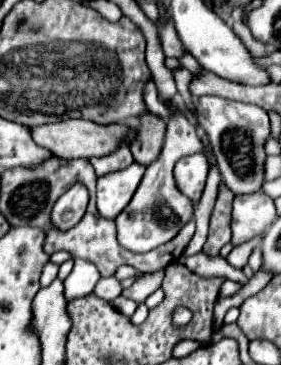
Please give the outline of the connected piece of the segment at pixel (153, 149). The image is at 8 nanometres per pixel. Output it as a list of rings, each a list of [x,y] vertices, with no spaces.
[[[145,113],[141,119],[141,139],[135,139],[131,143],[131,153],[133,153],[133,159],[135,163],[147,167],[151,165],[159,153],[161,153],[161,147],[163,147],[163,137],[165,137],[165,119],[157,119],[149,113]]]

